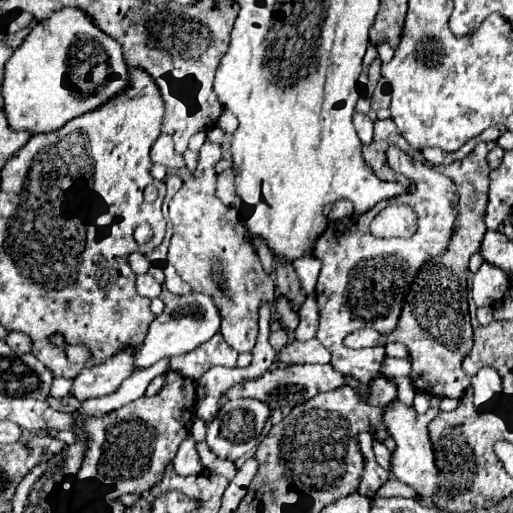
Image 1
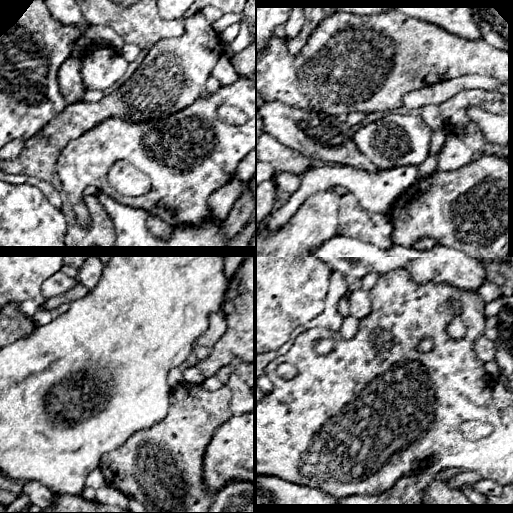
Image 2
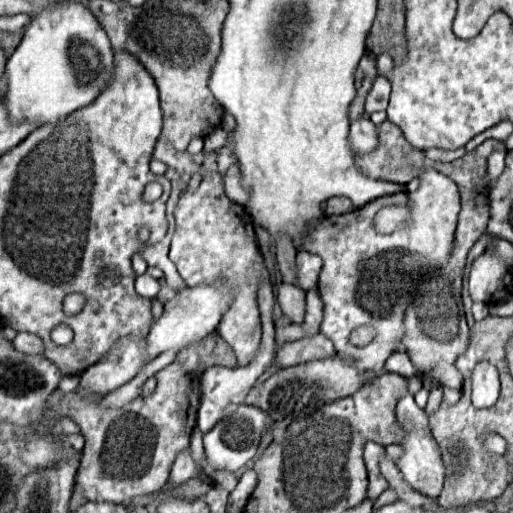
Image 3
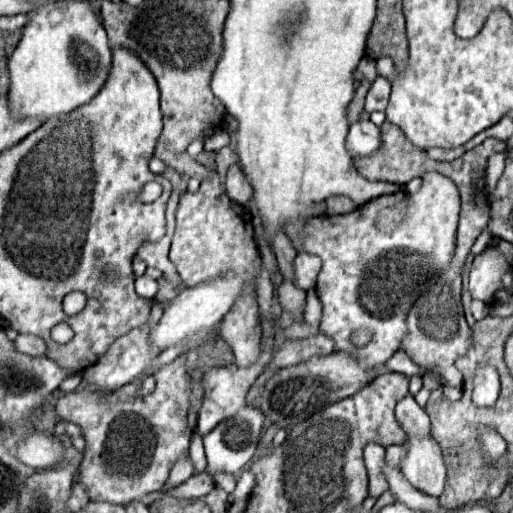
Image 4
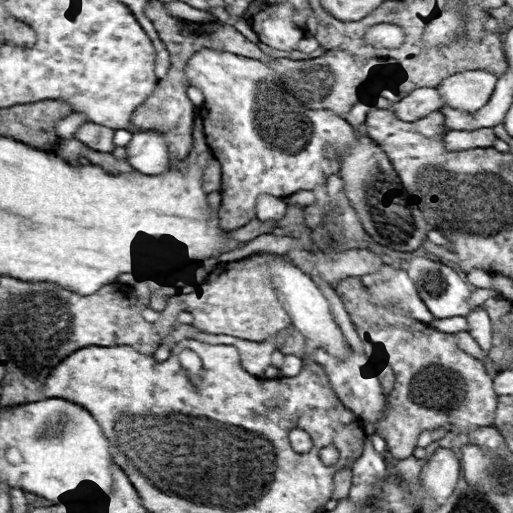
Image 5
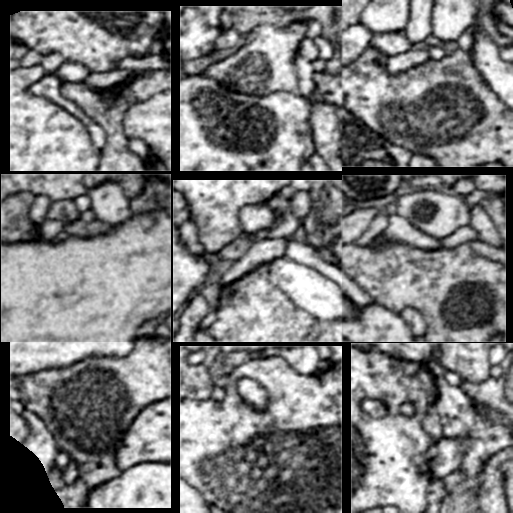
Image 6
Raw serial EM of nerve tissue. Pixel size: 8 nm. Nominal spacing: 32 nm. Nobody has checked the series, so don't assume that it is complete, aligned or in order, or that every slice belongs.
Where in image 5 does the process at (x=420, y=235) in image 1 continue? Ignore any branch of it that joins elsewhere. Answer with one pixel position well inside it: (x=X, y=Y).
(x=265, y=139)

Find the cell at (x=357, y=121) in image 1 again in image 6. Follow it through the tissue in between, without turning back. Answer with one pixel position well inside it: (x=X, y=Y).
(x=109, y=202)

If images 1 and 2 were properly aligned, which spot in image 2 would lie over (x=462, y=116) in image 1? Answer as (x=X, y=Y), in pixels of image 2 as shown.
(x=5, y=204)

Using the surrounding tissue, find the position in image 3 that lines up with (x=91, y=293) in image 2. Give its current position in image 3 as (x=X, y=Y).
(x=347, y=116)

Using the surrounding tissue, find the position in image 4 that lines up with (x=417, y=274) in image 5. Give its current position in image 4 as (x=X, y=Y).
(x=243, y=420)

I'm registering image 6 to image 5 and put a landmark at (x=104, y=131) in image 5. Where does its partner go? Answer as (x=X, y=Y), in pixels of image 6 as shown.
(x=67, y=202)

